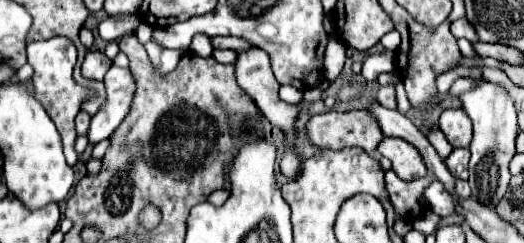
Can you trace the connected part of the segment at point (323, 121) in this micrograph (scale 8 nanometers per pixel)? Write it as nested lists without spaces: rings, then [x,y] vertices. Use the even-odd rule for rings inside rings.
[[[351,110],[351,112],[327,112],[327,114],[319,114],[313,116],[307,122],[307,140],[317,146],[319,150],[343,150],[343,148],[361,148],[367,150],[369,154],[379,146],[379,142],[383,140],[383,134],[379,132],[377,122],[371,118],[371,114],[367,110]]]

